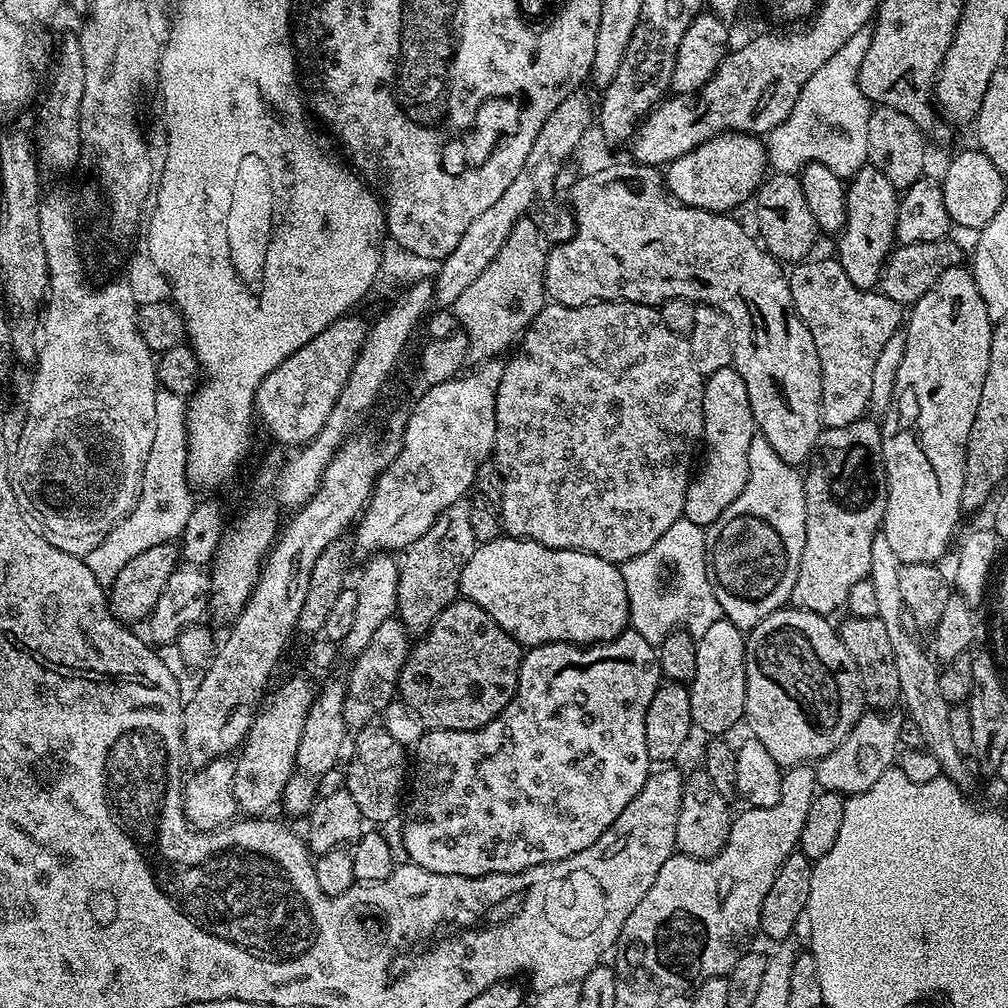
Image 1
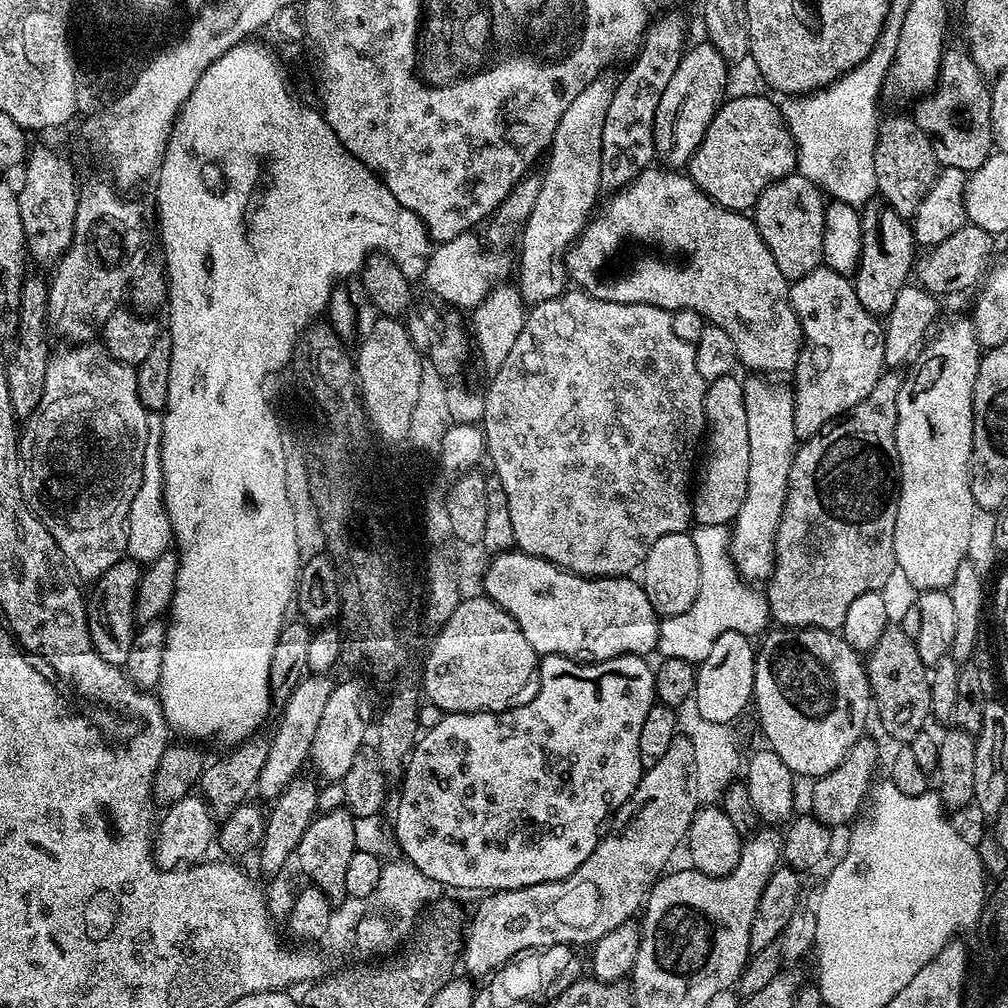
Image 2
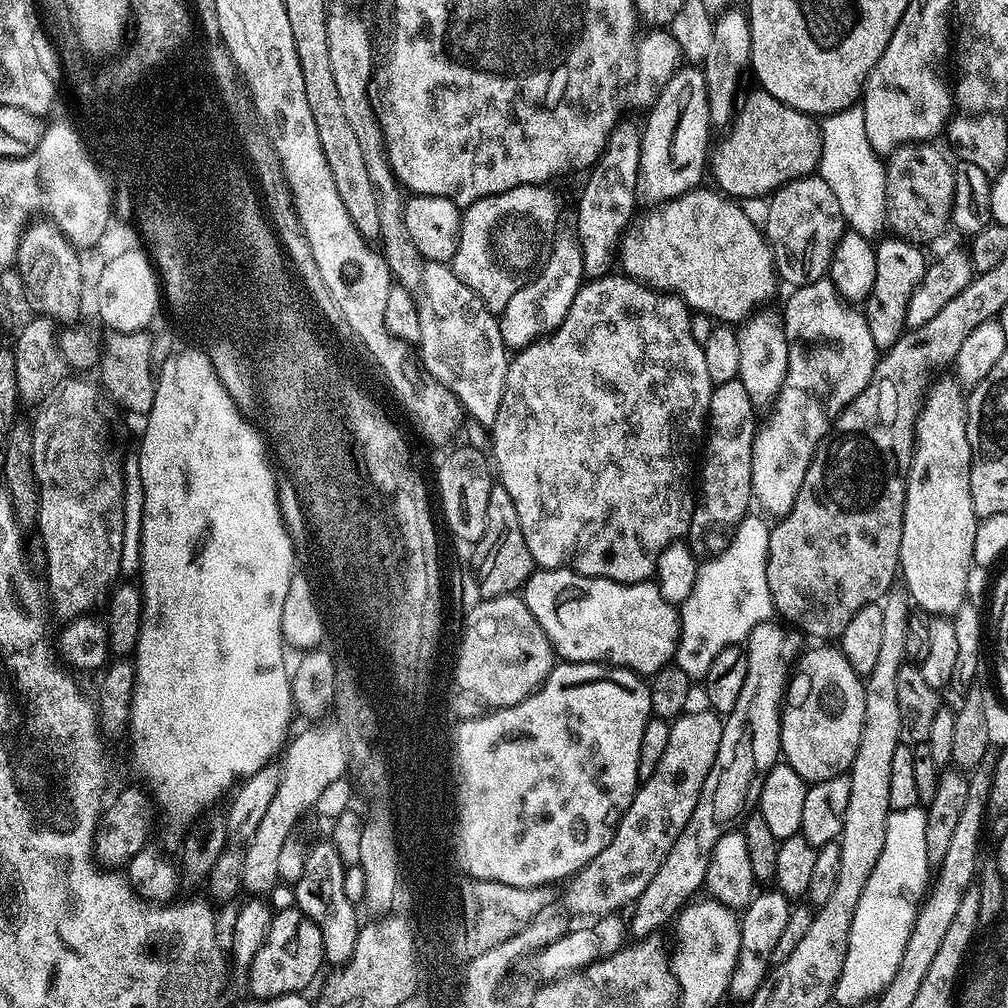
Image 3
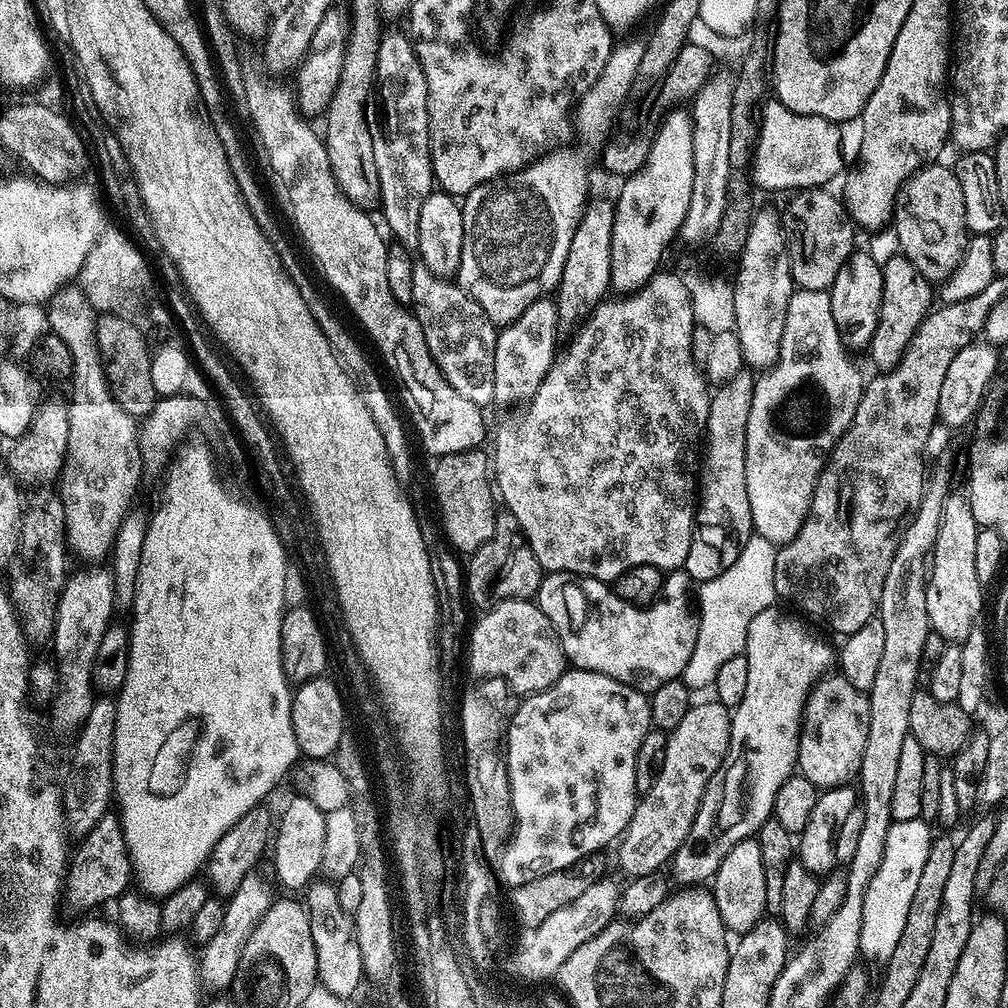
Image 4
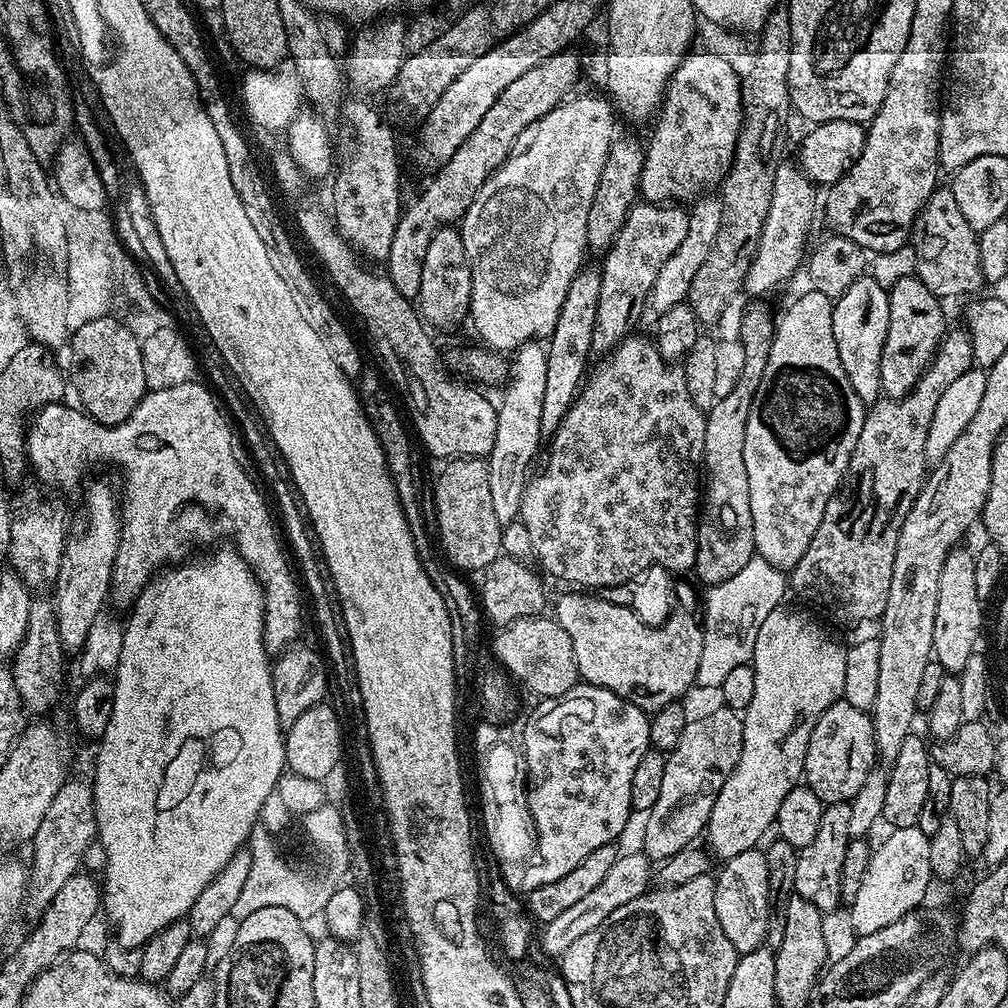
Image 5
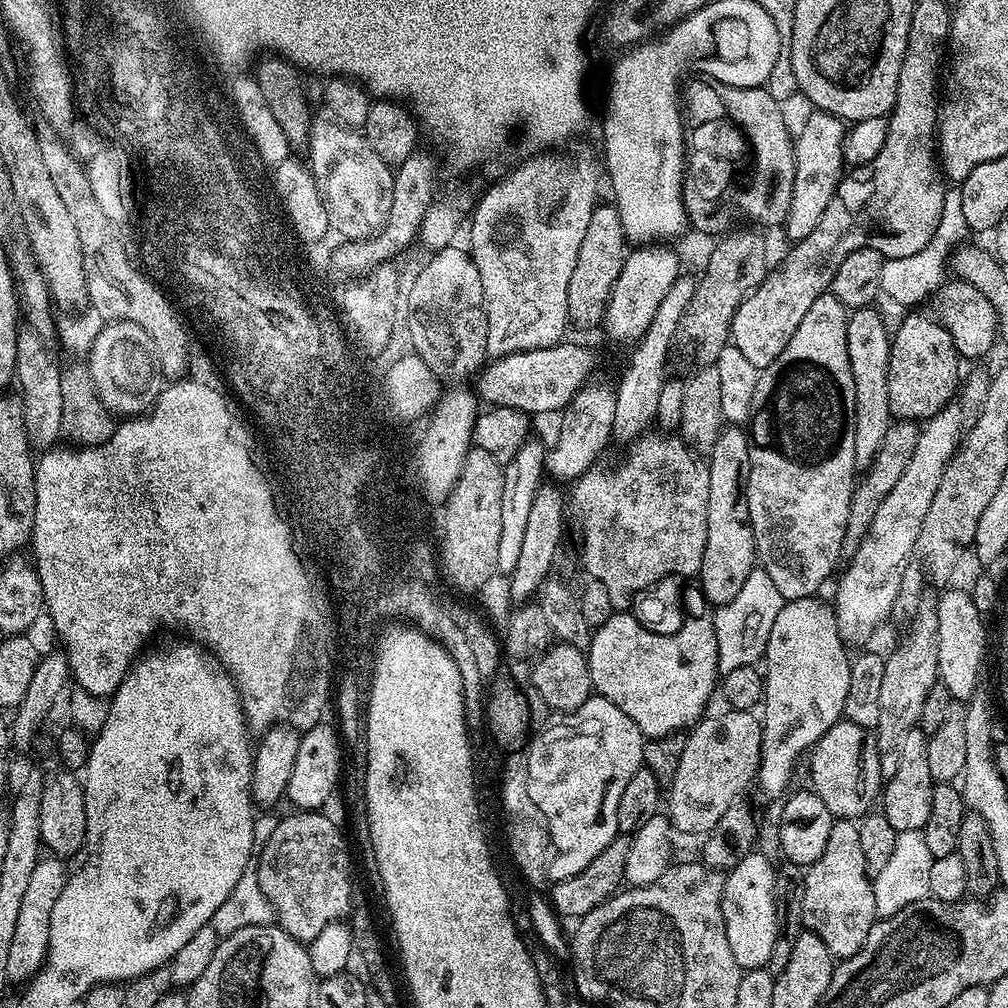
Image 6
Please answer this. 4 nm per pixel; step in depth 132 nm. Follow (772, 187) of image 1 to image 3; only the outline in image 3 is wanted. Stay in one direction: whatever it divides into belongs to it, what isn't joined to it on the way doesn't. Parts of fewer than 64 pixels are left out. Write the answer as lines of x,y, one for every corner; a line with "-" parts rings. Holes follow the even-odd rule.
819,174
803,176
777,188
768,202
762,231
772,248
777,277
792,288
825,279
834,250
846,231
842,209
830,186

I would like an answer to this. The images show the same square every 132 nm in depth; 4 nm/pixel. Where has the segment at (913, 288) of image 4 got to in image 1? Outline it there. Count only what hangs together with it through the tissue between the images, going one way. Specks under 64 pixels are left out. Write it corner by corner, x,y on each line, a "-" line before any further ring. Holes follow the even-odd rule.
865,166
856,171
846,184
846,222
838,234
835,259
839,260
846,278
854,282
856,288
875,289
884,273
884,263
891,254
896,239
896,219
900,196
898,190
882,174
882,170

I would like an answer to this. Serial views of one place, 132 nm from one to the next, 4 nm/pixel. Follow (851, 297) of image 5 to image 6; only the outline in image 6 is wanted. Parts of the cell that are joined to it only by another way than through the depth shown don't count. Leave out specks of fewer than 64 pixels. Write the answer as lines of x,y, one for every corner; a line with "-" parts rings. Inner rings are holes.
872,306
855,309
846,326
846,350
850,354
850,374
854,374
854,458
860,470
872,465
878,446
882,446
882,438
886,438
886,430
894,423
888,385
890,328
874,309

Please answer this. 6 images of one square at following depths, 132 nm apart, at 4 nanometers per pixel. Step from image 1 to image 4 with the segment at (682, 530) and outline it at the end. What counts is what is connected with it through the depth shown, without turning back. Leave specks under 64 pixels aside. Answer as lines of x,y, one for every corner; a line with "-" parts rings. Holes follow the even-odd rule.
754,534
748,539
746,546
742,546
738,559
734,561
734,566
730,566
730,570
722,570
718,578
710,578
699,585
698,638
682,677
690,690
711,689
718,678
718,666
743,653
750,622
754,622
754,617
762,614
762,610
777,603
778,597
774,590
776,550
777,545

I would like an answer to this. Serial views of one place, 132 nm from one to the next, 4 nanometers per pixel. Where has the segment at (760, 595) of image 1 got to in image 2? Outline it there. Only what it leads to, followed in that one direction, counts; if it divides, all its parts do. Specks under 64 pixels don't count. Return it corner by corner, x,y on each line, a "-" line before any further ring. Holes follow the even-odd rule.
764,374
749,375
743,381
746,398
746,426
750,437
750,482
742,510
730,525
730,555
736,571
745,579
767,581
776,564
776,531
788,500
788,479
798,447
794,426
796,398
791,387

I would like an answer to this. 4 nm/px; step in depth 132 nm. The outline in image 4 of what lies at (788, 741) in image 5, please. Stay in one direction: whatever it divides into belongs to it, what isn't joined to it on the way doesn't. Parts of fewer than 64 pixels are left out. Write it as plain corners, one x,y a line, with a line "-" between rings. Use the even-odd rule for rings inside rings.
773,606
762,610
750,622
742,653
750,666
746,694
742,694
742,702
730,712
730,746
724,767
718,779
706,786
690,834
686,834
670,861
672,876
680,886
707,885
718,866
722,866
722,858
738,842
753,839
762,822
773,819
774,798
782,782
797,771
804,703
820,676
831,669
828,668
831,664
833,667
834,648
819,640
799,615
778,609

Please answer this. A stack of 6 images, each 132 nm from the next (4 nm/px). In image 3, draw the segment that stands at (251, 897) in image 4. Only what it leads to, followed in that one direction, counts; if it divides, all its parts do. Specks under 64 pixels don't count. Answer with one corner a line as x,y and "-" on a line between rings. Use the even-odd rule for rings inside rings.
316,722
313,724
316,724
313,726
313,728
304,728
301,730
300,733
293,735
291,737
291,740
287,743
286,746
286,753
288,754
285,756
284,760
282,758
282,771
283,771
283,778
282,782
280,783
280,786
278,788
278,794
274,794
274,802
270,802
269,809
266,810
266,815
262,817
262,823
259,824
258,830
254,830
254,834
246,841
246,849
244,854
244,888
247,889
249,893
252,894
268,894
268,891
271,890
272,887
276,884
276,879
280,876
280,859
284,856
284,847
288,844
288,839
292,836
292,831
296,828
296,823
299,822
300,819
303,818
304,815
311,813
313,809
316,807
316,803
318,802
319,795
322,794
324,790
332,782
335,780
341,779
349,771
349,759
348,759
348,744
344,740
344,734
342,728
339,727
339,725
336,722
330,722
330,724
320,724
324,722

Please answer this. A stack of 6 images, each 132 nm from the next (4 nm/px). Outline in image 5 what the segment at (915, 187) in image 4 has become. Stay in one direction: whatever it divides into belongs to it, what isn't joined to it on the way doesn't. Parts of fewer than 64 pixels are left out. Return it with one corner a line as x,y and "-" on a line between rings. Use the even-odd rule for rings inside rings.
940,186
930,194
924,209
912,225
910,245
916,252
914,274
924,283
926,290
930,290
935,296
967,297
969,294
979,293
980,287
985,287
986,281
978,254
978,234
972,229
970,222
962,218
962,210
958,210
958,202
954,202
951,187

